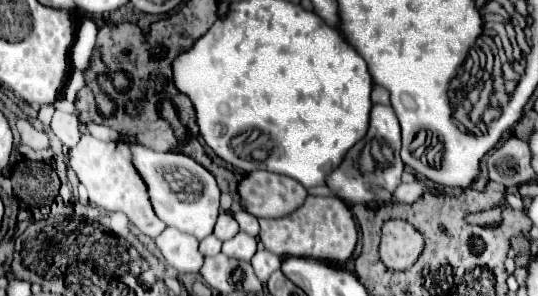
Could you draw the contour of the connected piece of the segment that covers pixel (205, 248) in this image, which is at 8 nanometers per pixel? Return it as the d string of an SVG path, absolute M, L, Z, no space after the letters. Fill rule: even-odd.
M207 236L205 240L201 240L199 244L199 252L203 256L215 256L221 252L221 242L215 238L215 236Z

